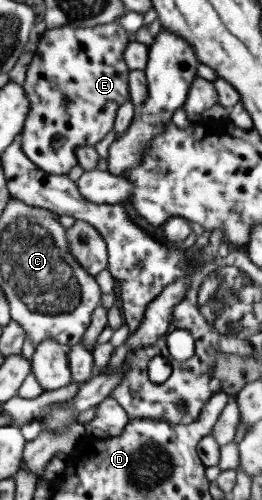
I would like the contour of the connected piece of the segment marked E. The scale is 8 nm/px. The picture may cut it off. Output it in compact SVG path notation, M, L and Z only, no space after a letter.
M109 23L93 28L73 28L71 25L47 29L38 43L24 82L32 110L21 134L25 155L45 172L67 175L80 162L77 150L94 147L111 134L121 106L130 99L130 75L125 51L133 41L132 34L120 23Z

